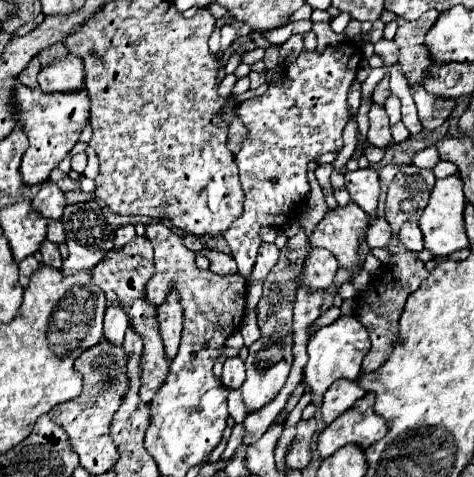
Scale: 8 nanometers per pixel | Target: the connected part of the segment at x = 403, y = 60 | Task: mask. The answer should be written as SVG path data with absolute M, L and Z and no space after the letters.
M388 10L382 12L382 20L384 22L392 22L392 20L398 22L398 32L396 32L394 42L398 44L398 50L400 50L398 62L400 62L402 72L408 78L410 84L412 82L422 82L424 76L426 76L426 68L430 64L434 64L430 54L428 54L428 50L422 46L422 38L434 26L436 18L438 18L436 10L424 12L424 16L420 16L414 22L402 20L402 18L394 16Z

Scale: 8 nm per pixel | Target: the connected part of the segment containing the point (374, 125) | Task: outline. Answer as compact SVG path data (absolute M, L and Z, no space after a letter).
M372 104L368 118L370 118L368 142L372 146L378 146L378 148L388 148L390 142L392 142L392 136L390 136L390 122L388 122L386 110L378 104Z

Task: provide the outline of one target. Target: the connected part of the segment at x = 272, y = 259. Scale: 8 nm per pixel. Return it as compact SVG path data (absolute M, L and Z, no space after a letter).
M262 242L260 244L260 250L258 250L258 260L254 264L254 270L252 270L252 276L246 278L248 282L252 280L266 280L268 272L274 268L274 264L278 262L278 254L280 250L276 248L276 244L266 244Z

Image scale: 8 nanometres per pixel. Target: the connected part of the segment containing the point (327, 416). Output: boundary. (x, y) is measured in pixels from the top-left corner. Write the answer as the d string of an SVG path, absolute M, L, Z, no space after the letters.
M336 380L328 392L324 394L324 402L322 402L322 416L324 422L330 424L334 422L342 412L346 412L348 408L352 408L352 404L356 400L360 400L364 396L364 388L360 388L358 382L352 380Z

